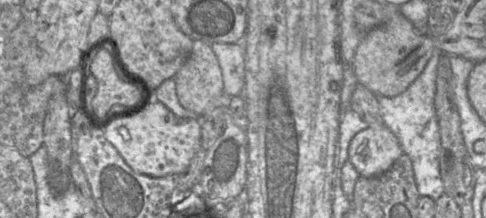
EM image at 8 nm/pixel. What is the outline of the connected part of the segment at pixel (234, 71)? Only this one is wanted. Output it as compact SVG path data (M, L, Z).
M245 36L238 43L210 45L217 57L223 80L223 92L229 96L243 96L245 88Z

